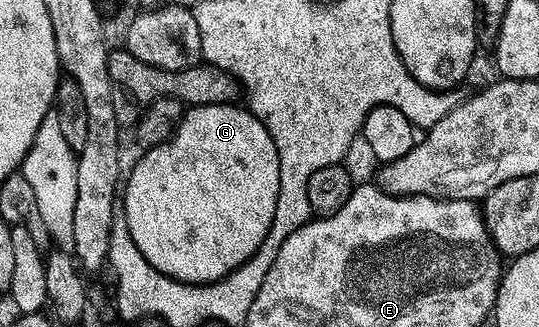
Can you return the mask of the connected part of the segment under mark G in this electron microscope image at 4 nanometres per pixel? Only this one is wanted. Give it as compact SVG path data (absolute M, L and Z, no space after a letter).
M222 104L220 106L195 106L182 117L181 124L173 137L159 146L148 147L145 155L133 166L129 174L129 183L123 186L123 201L127 228L131 228L131 240L135 240L135 248L143 252L147 264L177 282L200 284L202 282L217 282L226 278L235 268L239 268L263 244L269 234L271 220L275 216L275 200L279 196L279 152L267 132L267 128L248 109L237 107L237 104Z

